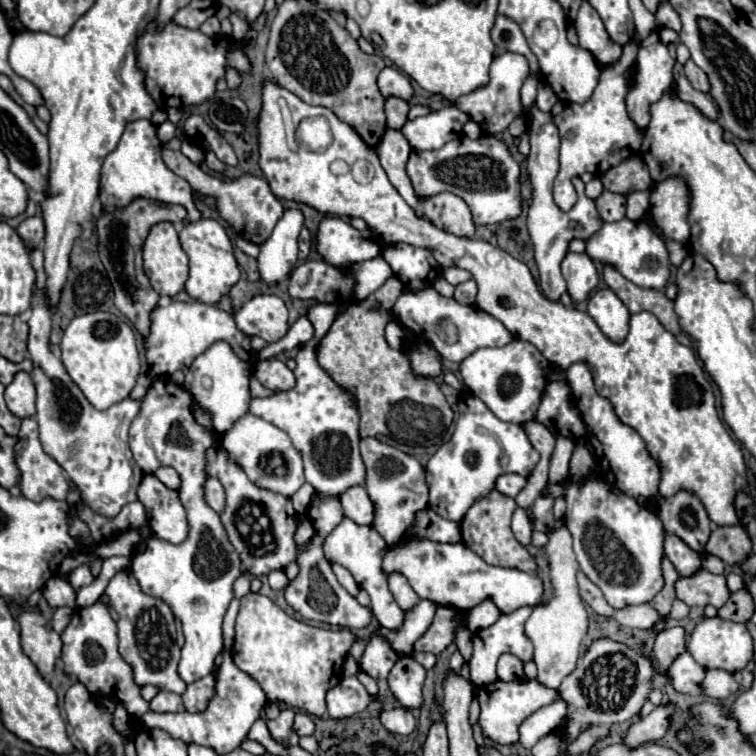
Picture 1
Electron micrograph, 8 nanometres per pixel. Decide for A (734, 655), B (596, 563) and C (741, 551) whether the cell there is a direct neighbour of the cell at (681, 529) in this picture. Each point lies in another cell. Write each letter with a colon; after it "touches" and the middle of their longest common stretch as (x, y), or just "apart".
A: apart
B: touches (660, 519)
C: touches (707, 539)

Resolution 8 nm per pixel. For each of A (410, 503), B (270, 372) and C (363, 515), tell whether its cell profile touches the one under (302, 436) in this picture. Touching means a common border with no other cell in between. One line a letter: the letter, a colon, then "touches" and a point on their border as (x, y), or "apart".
A: touches (362, 460)
B: touches (288, 389)
C: touches (349, 487)

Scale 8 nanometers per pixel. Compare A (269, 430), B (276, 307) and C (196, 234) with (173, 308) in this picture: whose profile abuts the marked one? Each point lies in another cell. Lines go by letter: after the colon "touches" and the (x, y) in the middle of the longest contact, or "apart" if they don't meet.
A: apart
B: touches (238, 327)
C: touches (203, 301)

